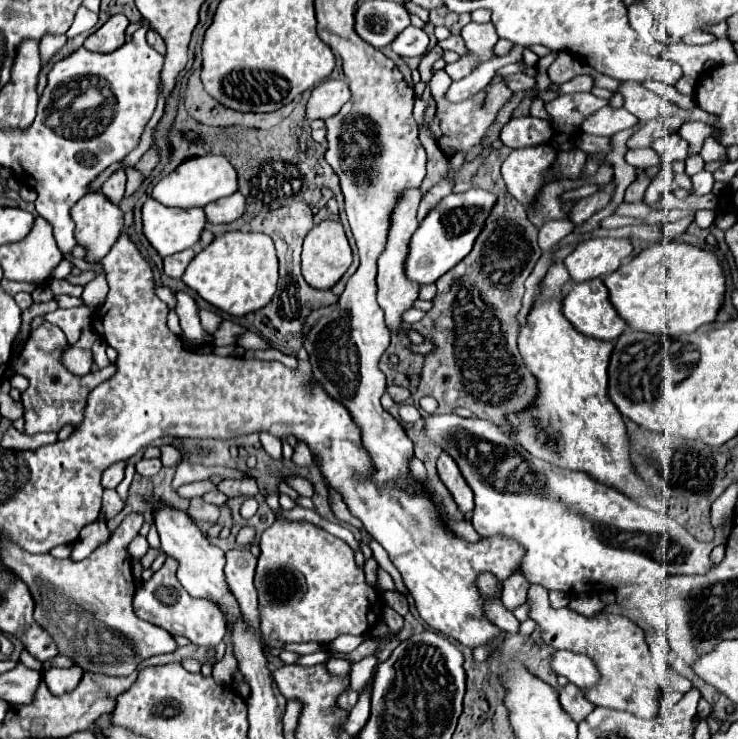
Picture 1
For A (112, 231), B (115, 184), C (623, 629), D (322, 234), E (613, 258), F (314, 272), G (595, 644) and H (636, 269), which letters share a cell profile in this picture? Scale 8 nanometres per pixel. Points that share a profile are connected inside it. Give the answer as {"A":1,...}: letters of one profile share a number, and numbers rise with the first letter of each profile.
{"A":1,"B":2,"C":3,"D":4,"E":5,"F":4,"G":3,"H":6}

